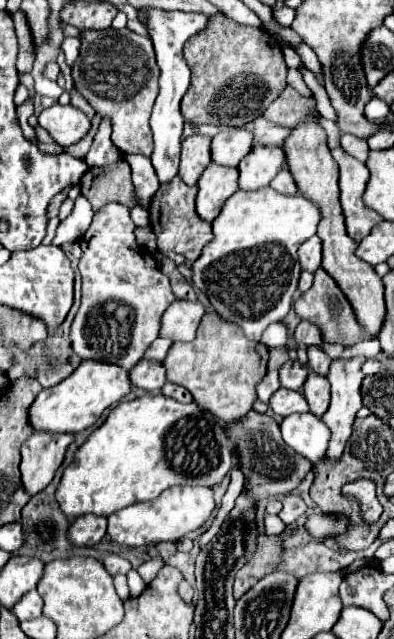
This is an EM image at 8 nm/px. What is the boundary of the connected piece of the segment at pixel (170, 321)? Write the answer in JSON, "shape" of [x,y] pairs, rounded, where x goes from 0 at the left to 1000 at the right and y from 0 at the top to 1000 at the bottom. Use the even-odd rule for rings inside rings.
{"shape":[[[439,471],[409,496],[404,527],[434,534],[490,534],[515,490],[515,477],[500,471]]]}

